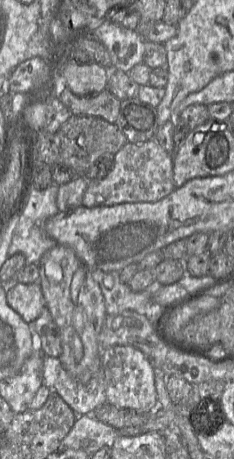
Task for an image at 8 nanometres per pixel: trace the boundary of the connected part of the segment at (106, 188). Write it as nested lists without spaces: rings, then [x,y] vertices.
[[[156,140],[126,143],[115,155],[112,170],[100,181],[89,181],[82,206],[110,207],[124,203],[154,203],[176,189],[173,178],[173,155],[166,152]]]

